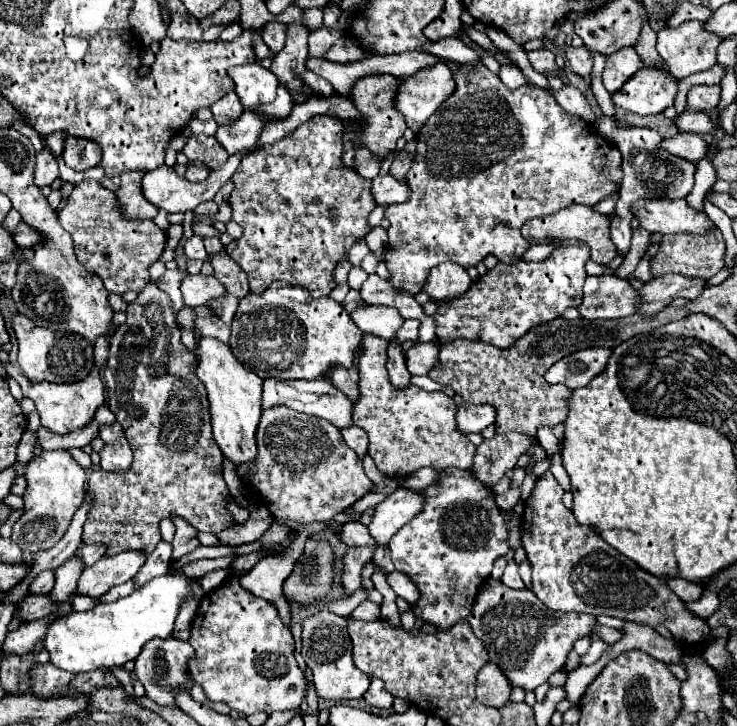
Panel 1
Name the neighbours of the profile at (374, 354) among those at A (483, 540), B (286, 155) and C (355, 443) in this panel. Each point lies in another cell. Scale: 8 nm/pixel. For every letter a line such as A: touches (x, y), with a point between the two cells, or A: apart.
A: touches (456, 467)
B: apart
C: touches (366, 433)

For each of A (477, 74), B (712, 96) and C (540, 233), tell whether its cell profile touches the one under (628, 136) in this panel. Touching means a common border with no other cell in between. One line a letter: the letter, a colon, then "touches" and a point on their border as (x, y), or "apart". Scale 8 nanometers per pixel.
A: touches (617, 150)
B: apart
C: touches (611, 239)

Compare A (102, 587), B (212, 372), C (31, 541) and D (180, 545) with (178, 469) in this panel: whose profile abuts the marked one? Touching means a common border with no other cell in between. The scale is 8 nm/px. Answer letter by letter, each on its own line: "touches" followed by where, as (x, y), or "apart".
A: touches (126, 551)
B: touches (208, 407)
C: touches (86, 485)
D: touches (186, 522)

